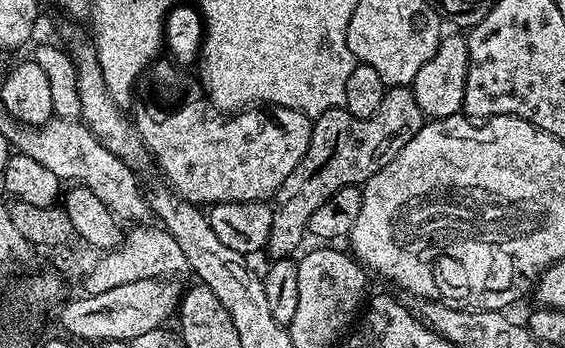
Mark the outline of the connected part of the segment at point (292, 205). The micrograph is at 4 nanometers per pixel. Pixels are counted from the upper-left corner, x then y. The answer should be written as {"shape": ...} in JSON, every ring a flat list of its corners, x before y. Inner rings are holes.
{"shape":[[407,87,388,88,381,99,381,107,371,117,354,117,352,113,347,112,346,108,340,107,325,111,320,117,314,118,309,147,305,151,301,163,297,163,297,167,293,167,289,179,285,179,285,183,281,183,281,187,275,192,273,227,267,239,266,256,269,255,268,258,271,259,290,258,291,252,302,243,303,237,308,236,309,215,313,215,313,211,317,211,317,207,321,207,321,203,325,203,325,199,337,195,337,191,341,191,341,187,346,185,363,186,374,173,381,171,381,167,388,165,398,155,401,147,405,147,405,143,409,143,409,139,413,139,413,135,417,135,417,131,421,131,424,123,425,118,421,107,417,107,417,99,413,99,411,90]]}

